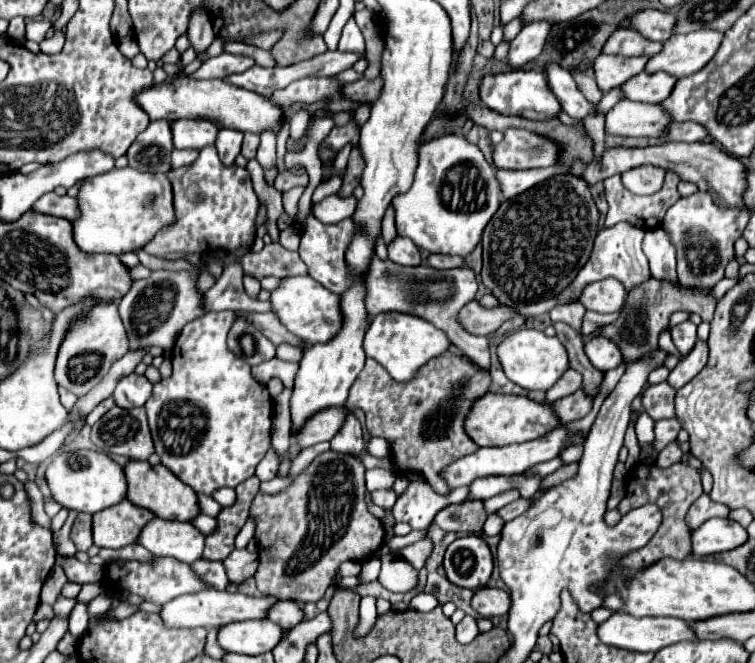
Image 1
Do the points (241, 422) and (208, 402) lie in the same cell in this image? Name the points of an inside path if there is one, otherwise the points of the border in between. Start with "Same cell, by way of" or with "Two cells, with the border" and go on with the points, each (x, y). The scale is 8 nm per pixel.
Same cell, by way of (240, 429), (235, 424)

